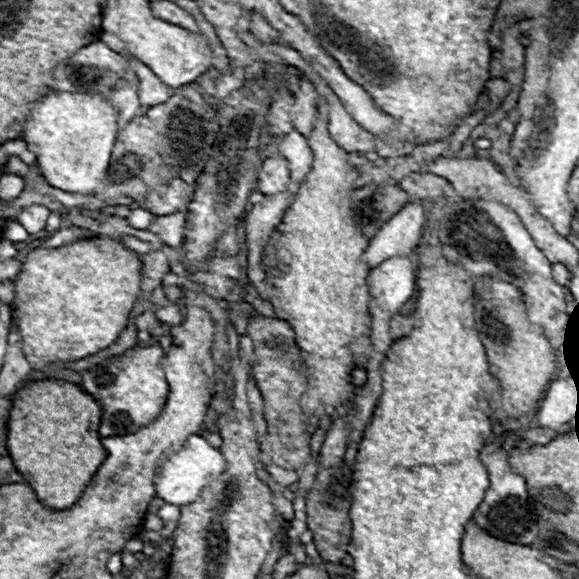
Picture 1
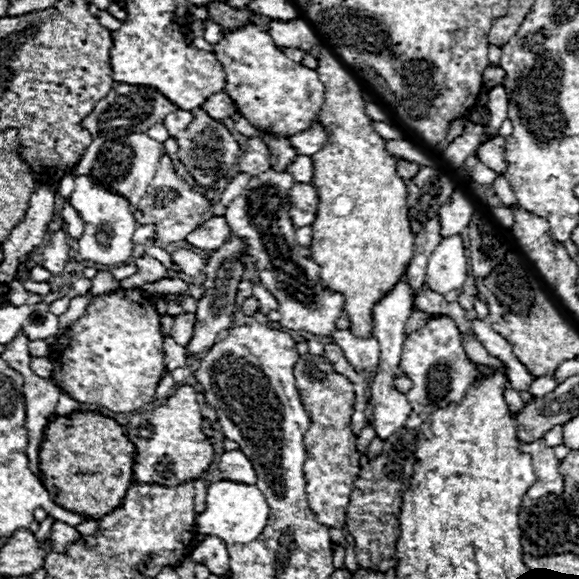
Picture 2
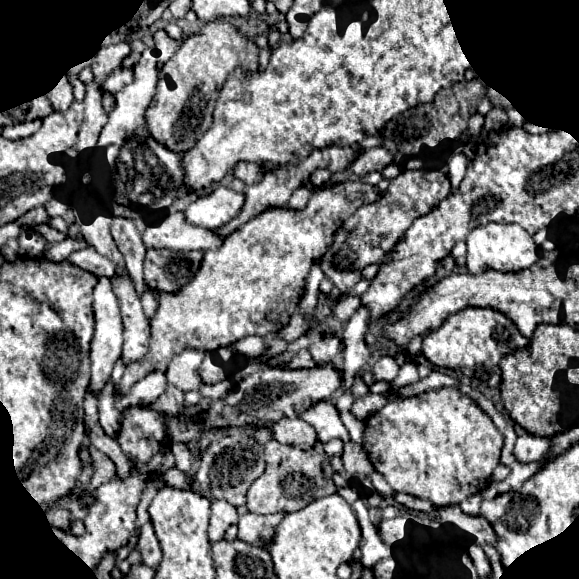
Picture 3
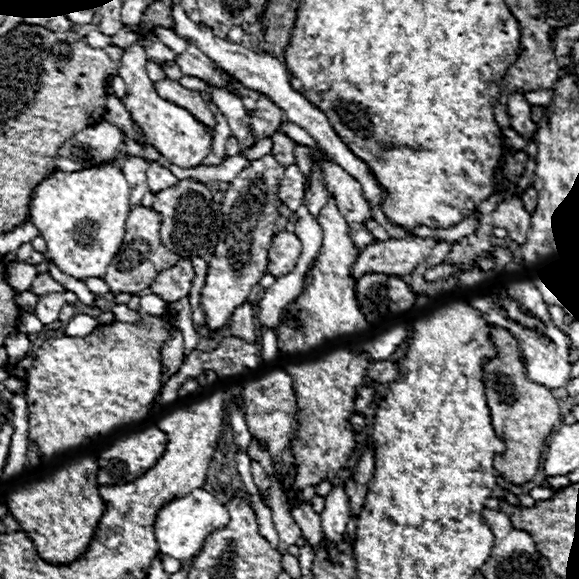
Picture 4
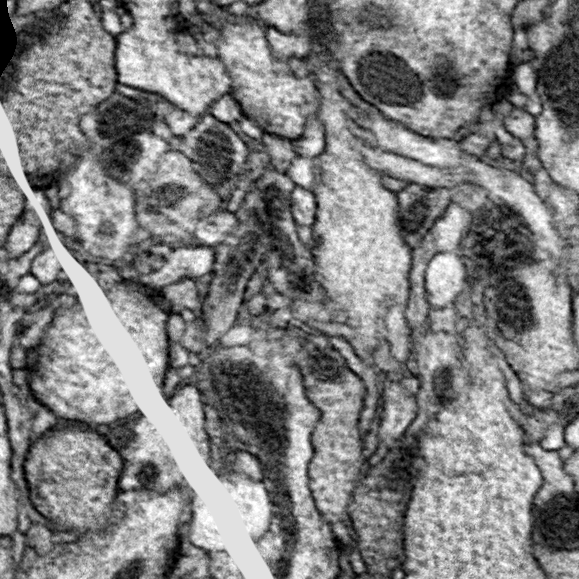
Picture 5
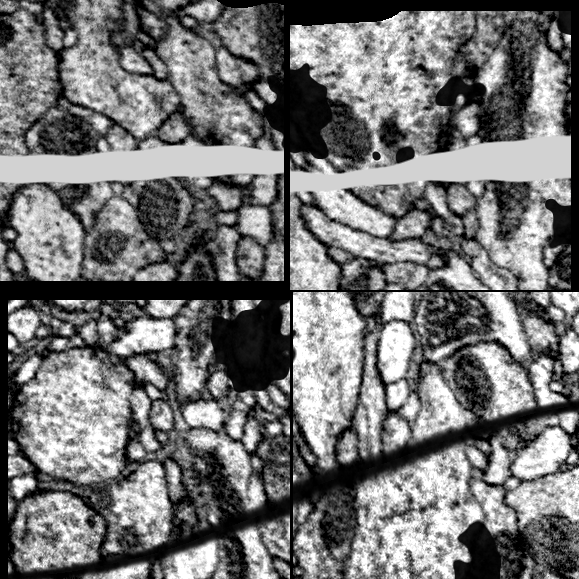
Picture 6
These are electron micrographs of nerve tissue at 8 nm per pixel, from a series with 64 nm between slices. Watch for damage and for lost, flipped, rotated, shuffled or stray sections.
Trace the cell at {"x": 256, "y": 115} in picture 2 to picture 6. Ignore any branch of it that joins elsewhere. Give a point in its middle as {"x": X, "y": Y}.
{"x": 226, "y": 122}

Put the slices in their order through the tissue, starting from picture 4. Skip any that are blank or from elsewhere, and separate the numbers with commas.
4, 1, 3, 6, 5, 2

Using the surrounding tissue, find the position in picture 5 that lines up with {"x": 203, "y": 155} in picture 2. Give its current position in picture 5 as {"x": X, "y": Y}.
{"x": 211, "y": 153}

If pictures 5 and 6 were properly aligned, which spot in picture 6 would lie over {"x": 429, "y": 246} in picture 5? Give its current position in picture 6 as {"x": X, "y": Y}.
{"x": 384, "y": 312}

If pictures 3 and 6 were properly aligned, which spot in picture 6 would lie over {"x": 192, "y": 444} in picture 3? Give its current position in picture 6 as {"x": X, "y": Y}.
{"x": 197, "y": 189}

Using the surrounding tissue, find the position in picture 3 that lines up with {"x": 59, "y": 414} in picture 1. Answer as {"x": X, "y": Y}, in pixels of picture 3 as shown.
{"x": 536, "y": 388}

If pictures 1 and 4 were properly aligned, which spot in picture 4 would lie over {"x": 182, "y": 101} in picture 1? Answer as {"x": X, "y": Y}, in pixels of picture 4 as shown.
{"x": 192, "y": 184}

